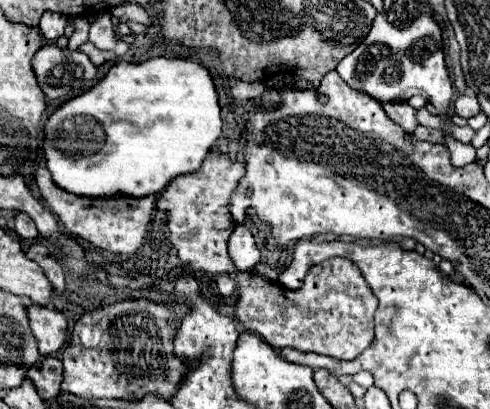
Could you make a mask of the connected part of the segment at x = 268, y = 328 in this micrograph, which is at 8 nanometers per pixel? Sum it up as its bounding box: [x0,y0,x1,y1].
[235,258,377,360]

